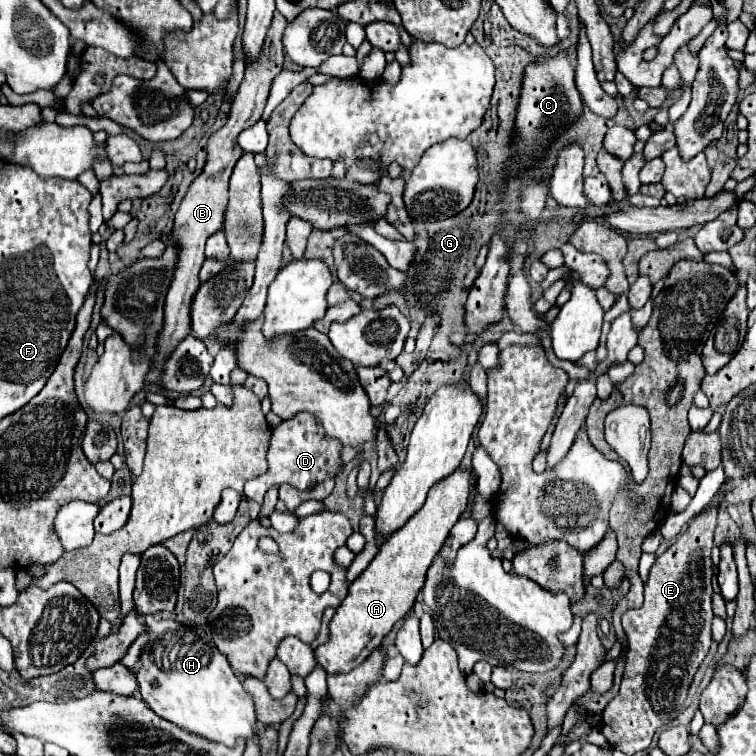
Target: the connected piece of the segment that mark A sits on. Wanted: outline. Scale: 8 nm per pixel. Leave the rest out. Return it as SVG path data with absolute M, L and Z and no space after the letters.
M461 469L437 483L433 491L429 491L421 511L417 511L409 523L405 523L397 533L391 535L391 539L385 541L385 545L379 547L379 553L371 565L355 579L355 583L351 583L345 601L339 605L329 623L327 643L315 649L317 665L321 665L329 675L345 673L361 665L375 649L381 647L393 625L411 611L415 597L425 583L427 569L441 551L451 527L467 509L469 491L473 487L475 477Z

